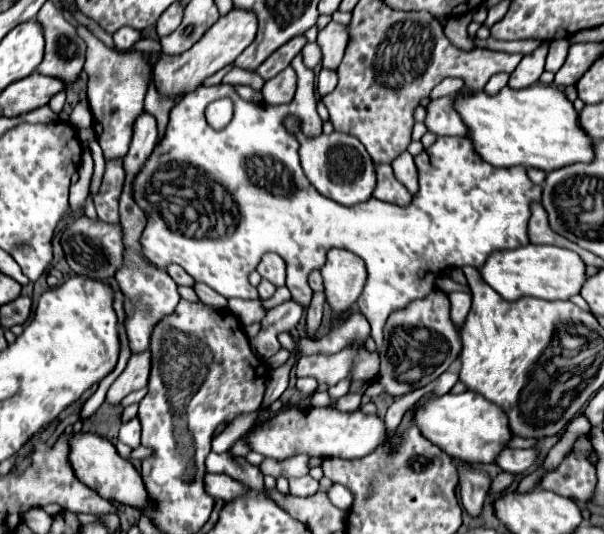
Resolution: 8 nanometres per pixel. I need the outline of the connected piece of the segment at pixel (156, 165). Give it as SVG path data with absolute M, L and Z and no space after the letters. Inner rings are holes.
M294 57L292 67L298 75L298 89L292 103L288 105L274 107L266 103L250 103L238 97L232 85L216 85L194 89L194 93L188 93L180 105L170 111L162 141L158 141L132 185L132 197L148 219L140 237L142 253L154 265L166 267L176 263L196 281L210 285L226 299L253 300L259 296L256 288L248 281L248 275L256 269L264 253L274 251L286 261L286 286L292 293L292 299L302 305L302 309L308 309L312 299L308 273L312 269L322 269L328 247L342 247L356 253L366 263L368 281L362 295L358 297L358 309L372 325L370 337L376 341L376 345L380 345L388 315L394 309L402 309L410 301L434 291L436 279L442 275L446 265L478 267L492 251L518 249L530 243L530 203L540 201L542 187L528 179L524 167L498 169L484 163L474 153L472 143L466 141L466 137L438 137L434 145L424 149L414 159L420 173L420 191L408 207L382 203L378 199L344 207L320 195L302 171L296 151L296 137L284 129L284 119L288 115L300 121L300 129L308 137L319 135L323 126L317 112L314 73L302 63L302 57ZM224 95L234 101L234 117L226 129L216 131L206 123L204 111L206 105Z

